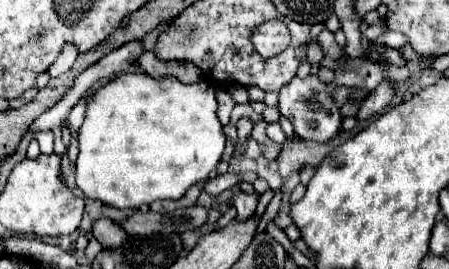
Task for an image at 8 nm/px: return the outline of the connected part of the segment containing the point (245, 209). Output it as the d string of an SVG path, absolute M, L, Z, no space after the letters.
M243 192L243 194L239 194L239 196L233 196L233 198L229 200L229 205L234 207L237 212L235 220L237 220L237 222L243 222L243 220L249 220L249 218L255 214L257 198Z

